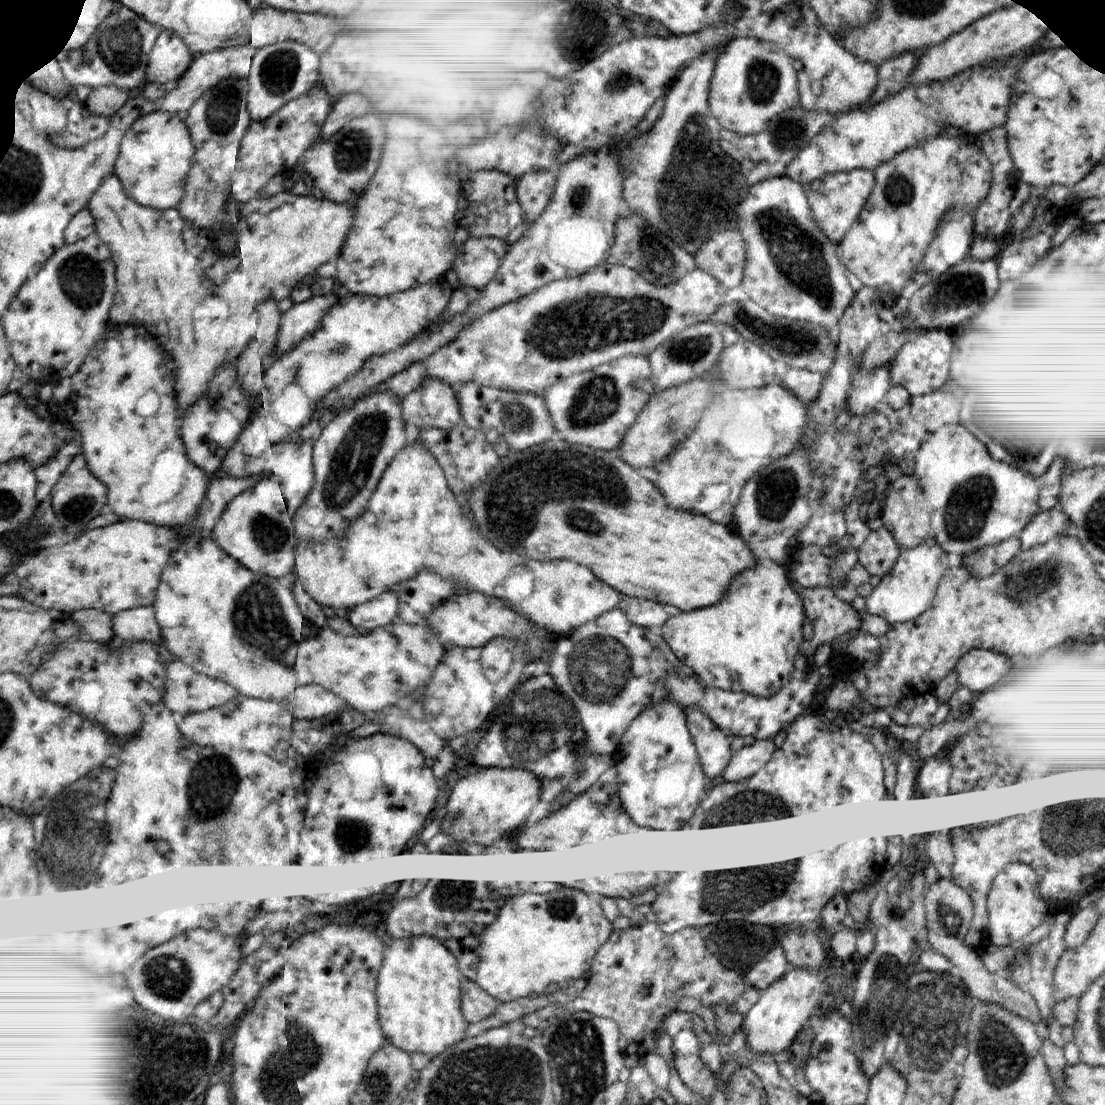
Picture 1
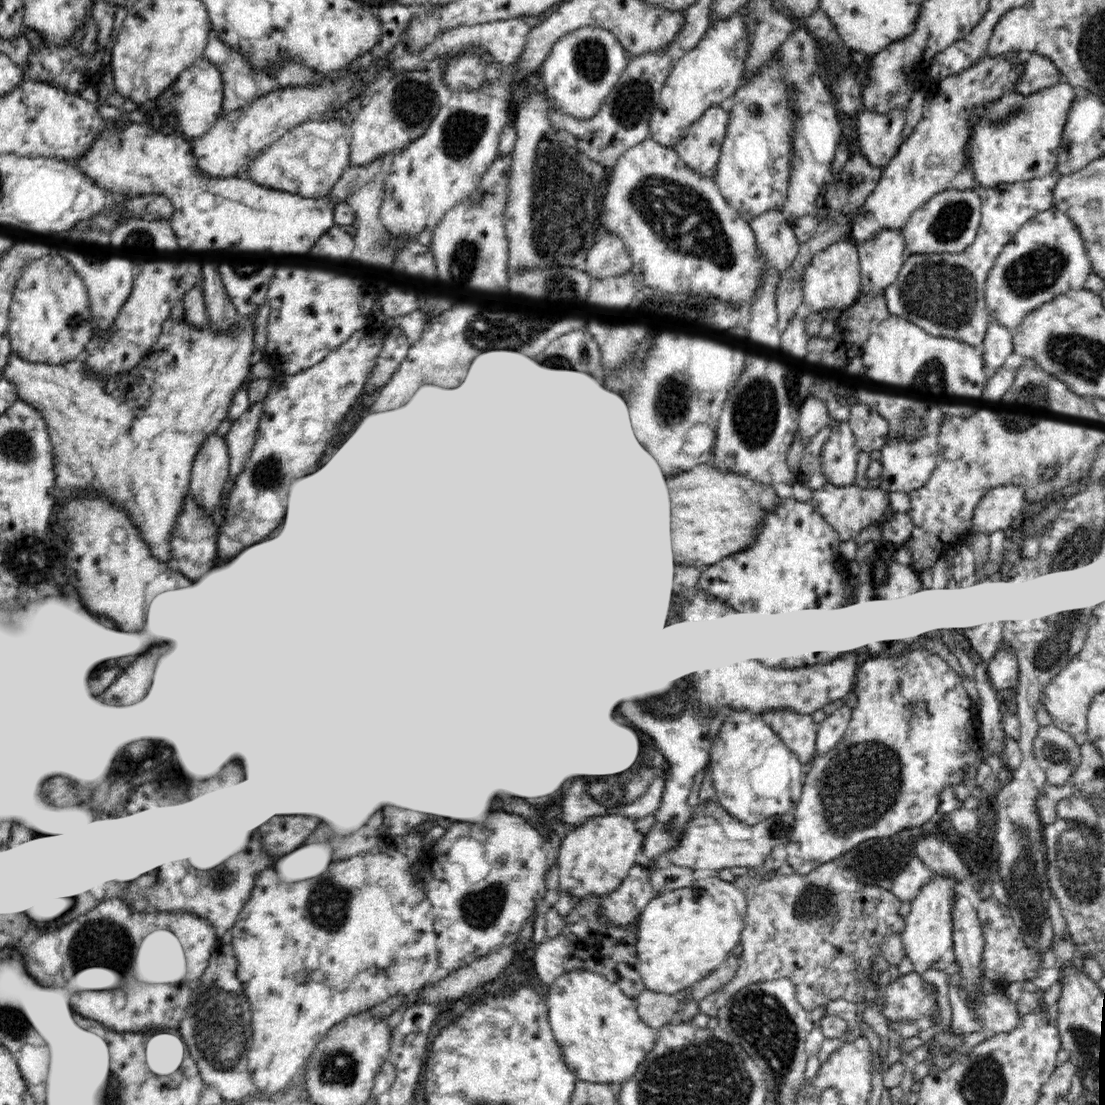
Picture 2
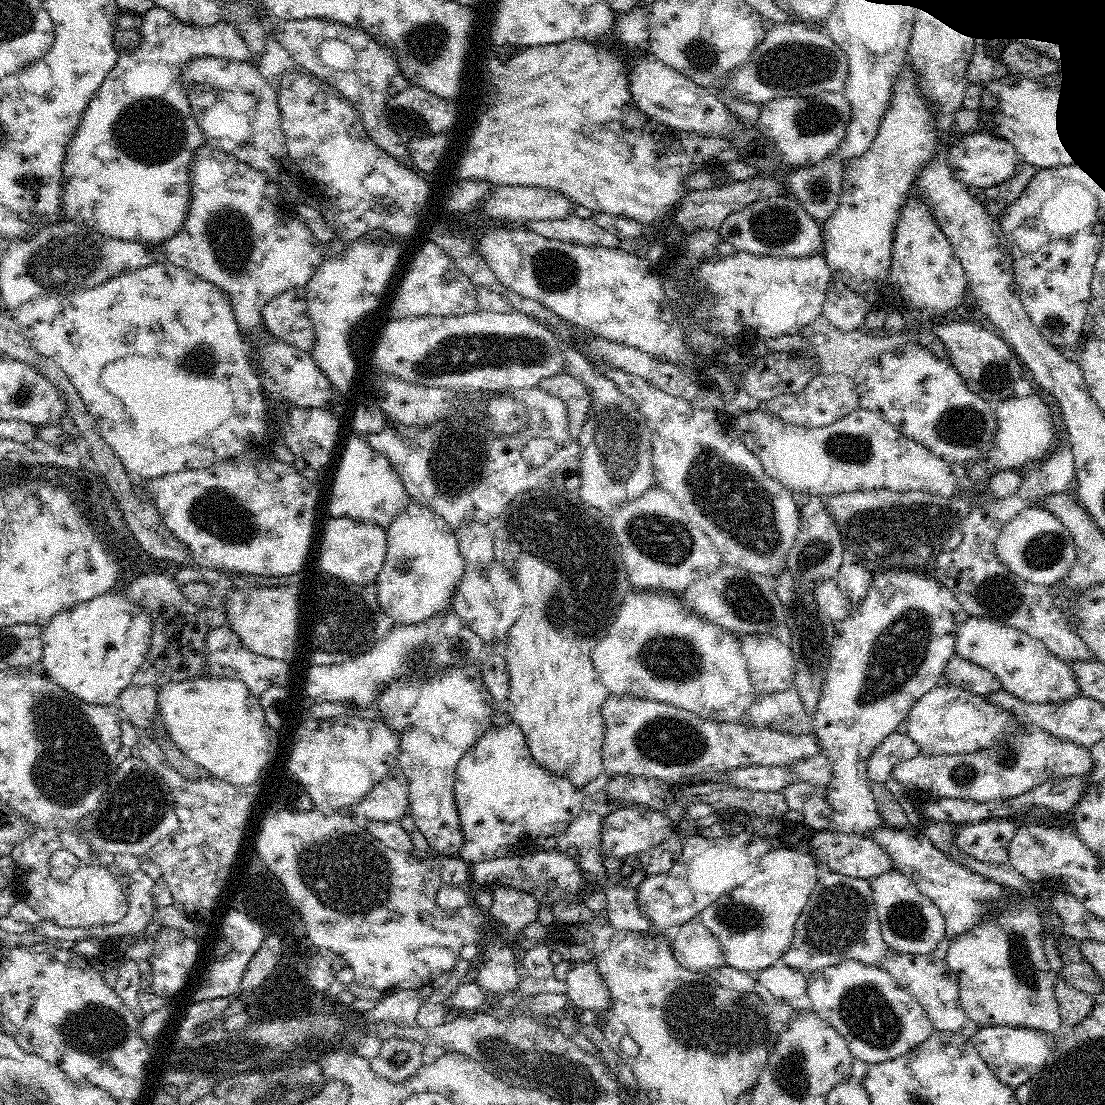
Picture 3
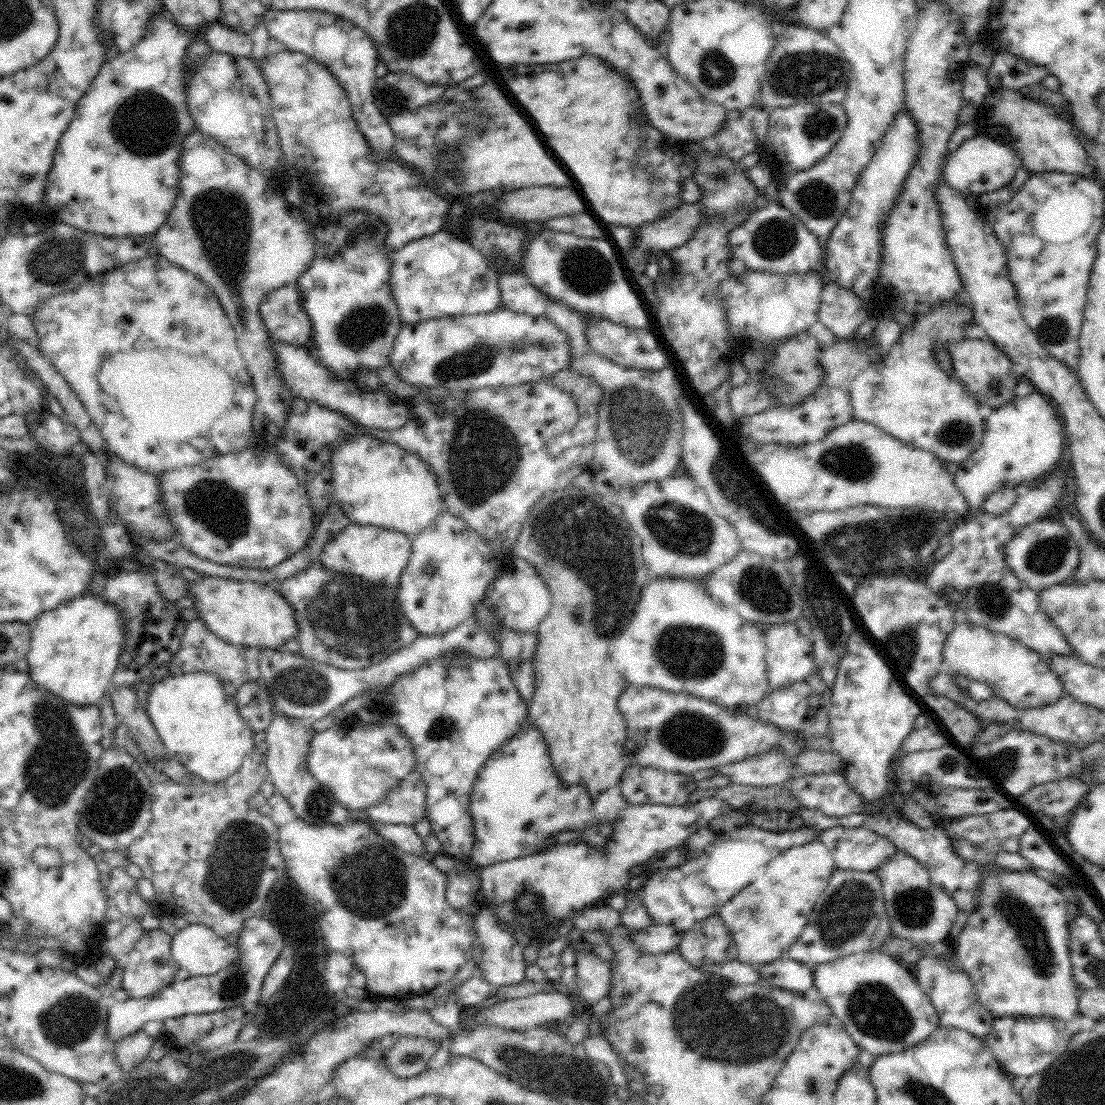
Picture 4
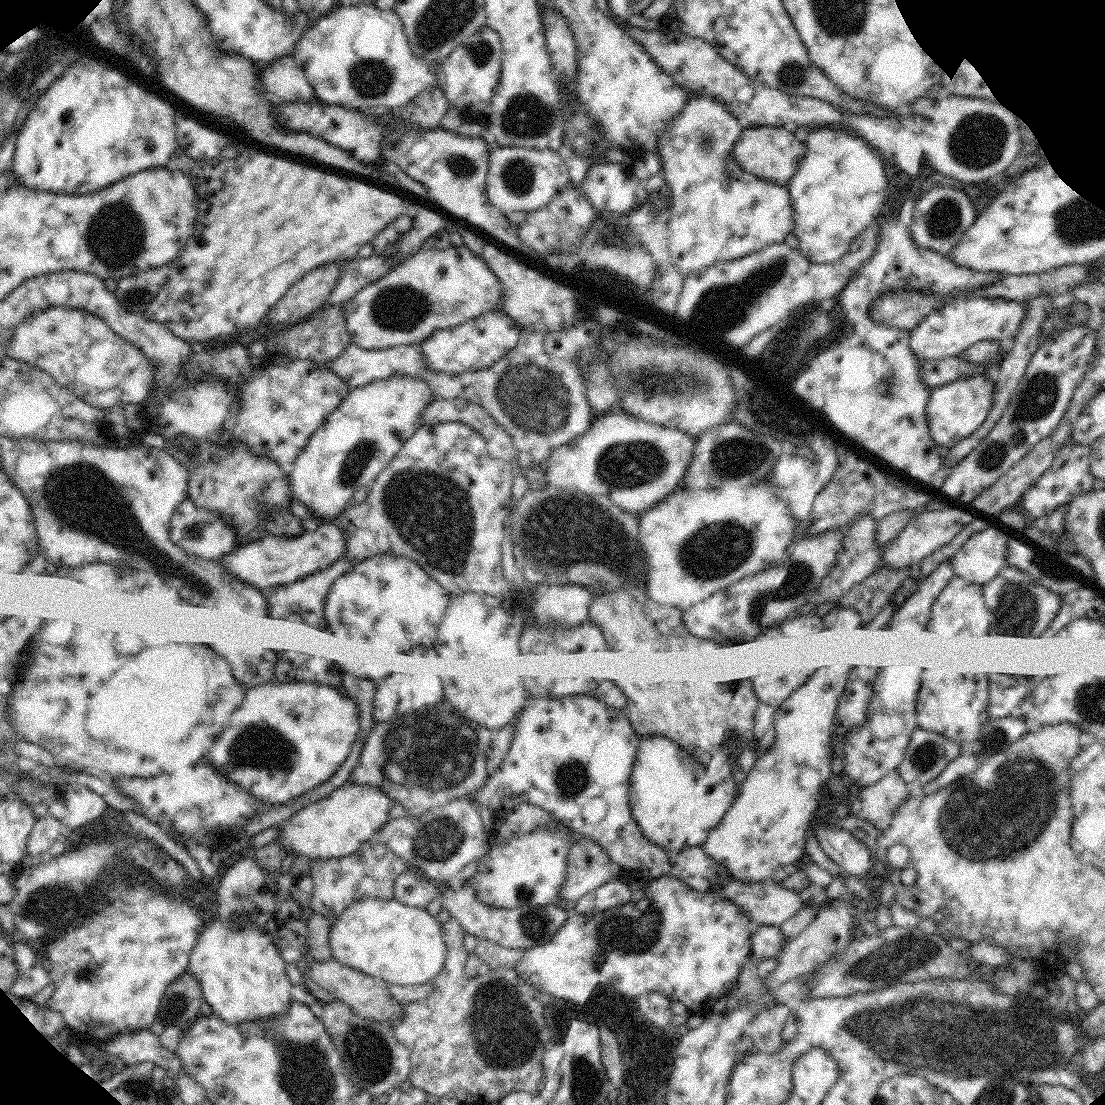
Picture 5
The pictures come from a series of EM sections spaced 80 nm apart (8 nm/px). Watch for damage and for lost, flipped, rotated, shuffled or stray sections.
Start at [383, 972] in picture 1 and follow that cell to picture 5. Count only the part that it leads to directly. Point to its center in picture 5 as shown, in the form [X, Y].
[242, 972]

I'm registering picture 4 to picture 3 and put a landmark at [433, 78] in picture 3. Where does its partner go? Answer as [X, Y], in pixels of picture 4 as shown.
[419, 56]

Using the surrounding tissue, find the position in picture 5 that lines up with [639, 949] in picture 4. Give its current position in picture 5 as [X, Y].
[877, 808]

